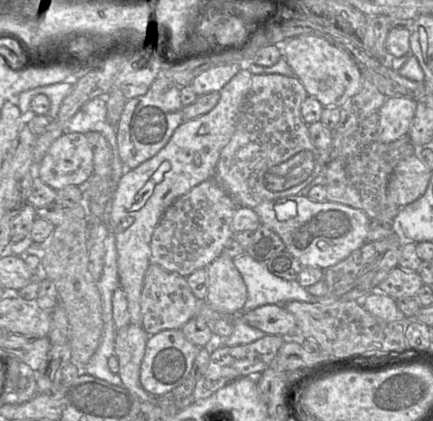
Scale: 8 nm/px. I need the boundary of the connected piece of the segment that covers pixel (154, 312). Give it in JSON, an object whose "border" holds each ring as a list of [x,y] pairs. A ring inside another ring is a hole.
{"border":[[[151,263],[145,273],[140,297],[142,327],[151,336],[163,330],[180,330],[197,316],[200,301],[192,293],[185,277]]]}

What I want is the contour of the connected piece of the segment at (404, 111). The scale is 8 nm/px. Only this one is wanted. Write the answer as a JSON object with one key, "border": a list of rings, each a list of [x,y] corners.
{"border":[[[389,97],[377,111],[378,138],[382,143],[391,143],[409,135],[417,108],[417,100],[408,97]]]}

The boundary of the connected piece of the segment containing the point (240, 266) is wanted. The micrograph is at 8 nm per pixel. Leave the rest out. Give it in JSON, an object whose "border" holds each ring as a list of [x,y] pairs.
{"border":[[[246,253],[233,258],[233,262],[238,271],[240,272],[247,287],[247,300],[240,314],[247,313],[266,304],[285,305],[290,301],[301,301],[329,305],[341,299],[356,300],[362,304],[362,300],[365,299],[367,296],[372,295],[372,293],[377,293],[377,295],[385,295],[385,293],[383,293],[377,286],[368,291],[352,289],[343,297],[314,296],[311,295],[305,287],[301,286],[298,281],[288,281],[278,276],[275,276],[268,270],[265,262],[257,261]]]}

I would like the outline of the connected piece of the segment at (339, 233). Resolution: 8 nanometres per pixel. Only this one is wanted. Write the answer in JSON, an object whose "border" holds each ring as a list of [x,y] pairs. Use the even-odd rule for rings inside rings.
{"border":[[[298,194],[264,201],[252,208],[261,225],[276,232],[286,250],[304,267],[327,269],[347,258],[367,242],[370,218],[360,209],[332,201],[314,202]]]}

